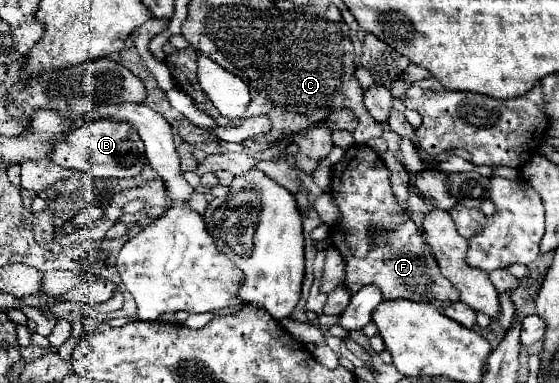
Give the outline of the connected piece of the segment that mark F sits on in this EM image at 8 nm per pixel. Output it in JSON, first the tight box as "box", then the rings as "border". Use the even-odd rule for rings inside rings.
{"box":[329,145,459,301],"border":[[[351,145],[347,155],[331,167],[331,195],[341,211],[341,219],[329,229],[333,247],[345,261],[345,285],[355,295],[365,285],[377,285],[383,301],[411,299],[459,299],[457,289],[441,277],[433,251],[425,245],[425,237],[409,217],[401,203],[397,203],[381,157],[367,145]]]}

